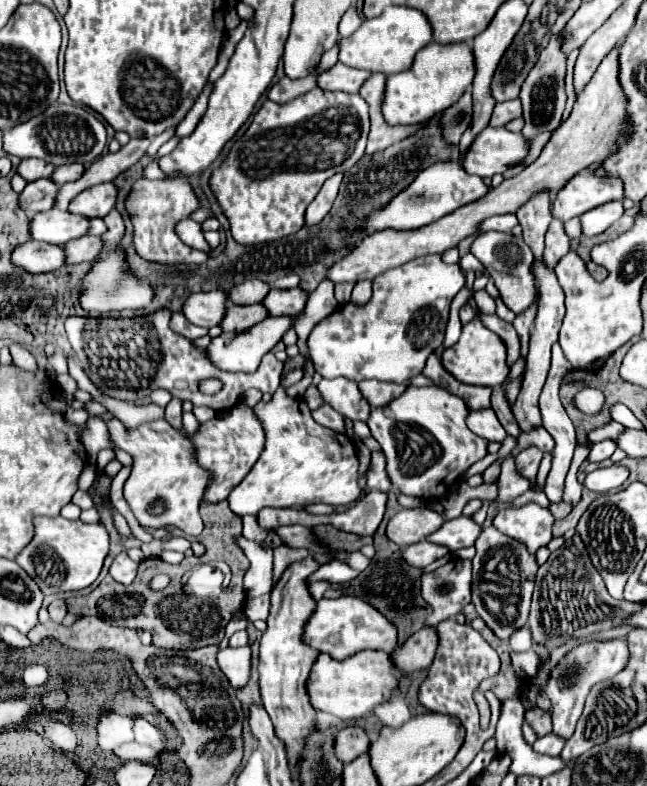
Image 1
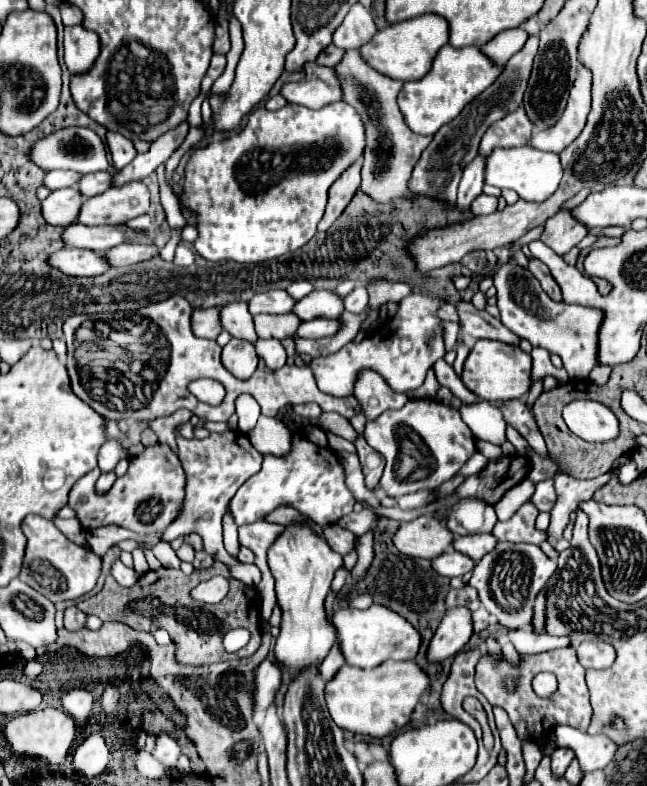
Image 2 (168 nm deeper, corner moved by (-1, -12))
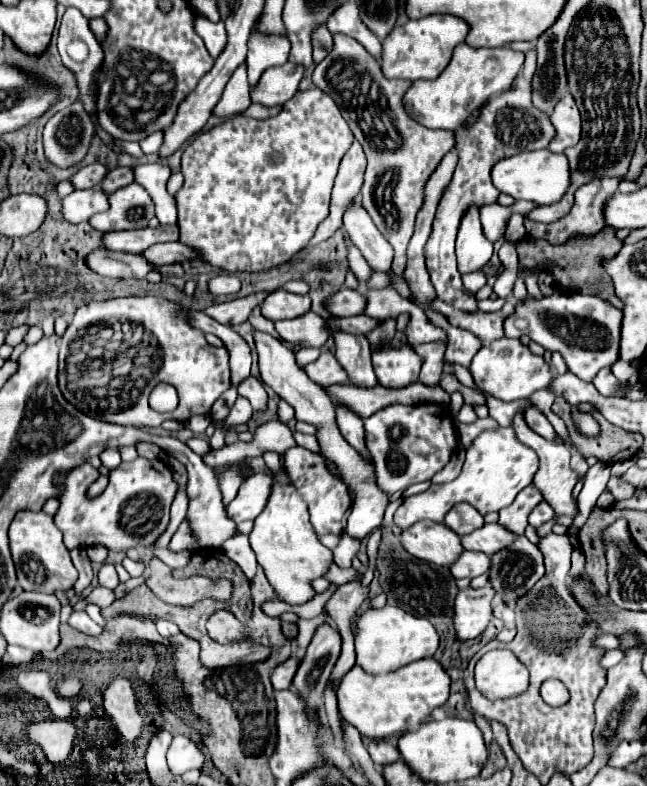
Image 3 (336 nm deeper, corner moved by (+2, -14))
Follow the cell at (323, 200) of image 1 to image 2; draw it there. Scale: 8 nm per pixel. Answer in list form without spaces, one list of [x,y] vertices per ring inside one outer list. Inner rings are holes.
[[[354,162],[352,166],[348,166],[348,170],[344,170],[344,174],[332,184],[330,188],[330,198],[328,198],[328,206],[326,206],[326,214],[320,220],[318,226],[332,226],[332,222],[336,222],[336,218],[344,212],[344,208],[348,206],[350,198],[354,198],[356,190],[360,188],[360,162]]]

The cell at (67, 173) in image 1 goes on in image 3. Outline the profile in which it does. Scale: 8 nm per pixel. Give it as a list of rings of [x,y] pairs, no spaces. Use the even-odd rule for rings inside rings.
[[[115,168],[115,170],[109,170],[105,174],[105,178],[101,180],[101,190],[107,194],[113,194],[115,188],[121,188],[121,186],[131,184],[131,182],[133,182],[131,168]]]

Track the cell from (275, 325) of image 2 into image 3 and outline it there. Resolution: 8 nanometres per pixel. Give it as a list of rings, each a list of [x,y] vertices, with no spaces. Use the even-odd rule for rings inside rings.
[[[305,312],[293,320],[279,320],[275,322],[275,330],[279,332],[281,340],[293,346],[313,346],[321,348],[329,334],[325,332],[325,320],[315,312]]]

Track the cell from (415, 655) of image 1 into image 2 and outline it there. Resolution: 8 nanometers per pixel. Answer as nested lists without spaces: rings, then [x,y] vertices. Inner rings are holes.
[[[468,608],[448,610],[430,642],[428,660],[442,662],[442,660],[454,656],[468,644],[472,634],[474,634],[472,612]]]

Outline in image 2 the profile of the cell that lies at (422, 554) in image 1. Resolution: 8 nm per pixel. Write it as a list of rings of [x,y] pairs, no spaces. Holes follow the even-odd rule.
[[[448,550],[442,556],[434,558],[432,566],[440,576],[454,578],[454,576],[464,576],[466,572],[472,572],[476,564],[472,558],[466,558],[466,554],[460,554],[456,550]]]

